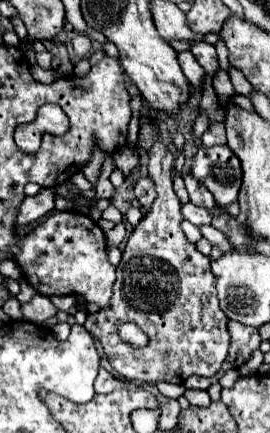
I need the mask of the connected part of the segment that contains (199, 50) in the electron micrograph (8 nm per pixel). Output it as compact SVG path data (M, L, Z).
M187 40L189 42L189 46L191 46L191 52L195 54L195 58L197 58L197 62L205 68L205 72L209 74L209 76L213 76L215 74L215 70L217 70L217 54L215 54L215 46L213 44L209 44L209 42L199 42L199 40Z

